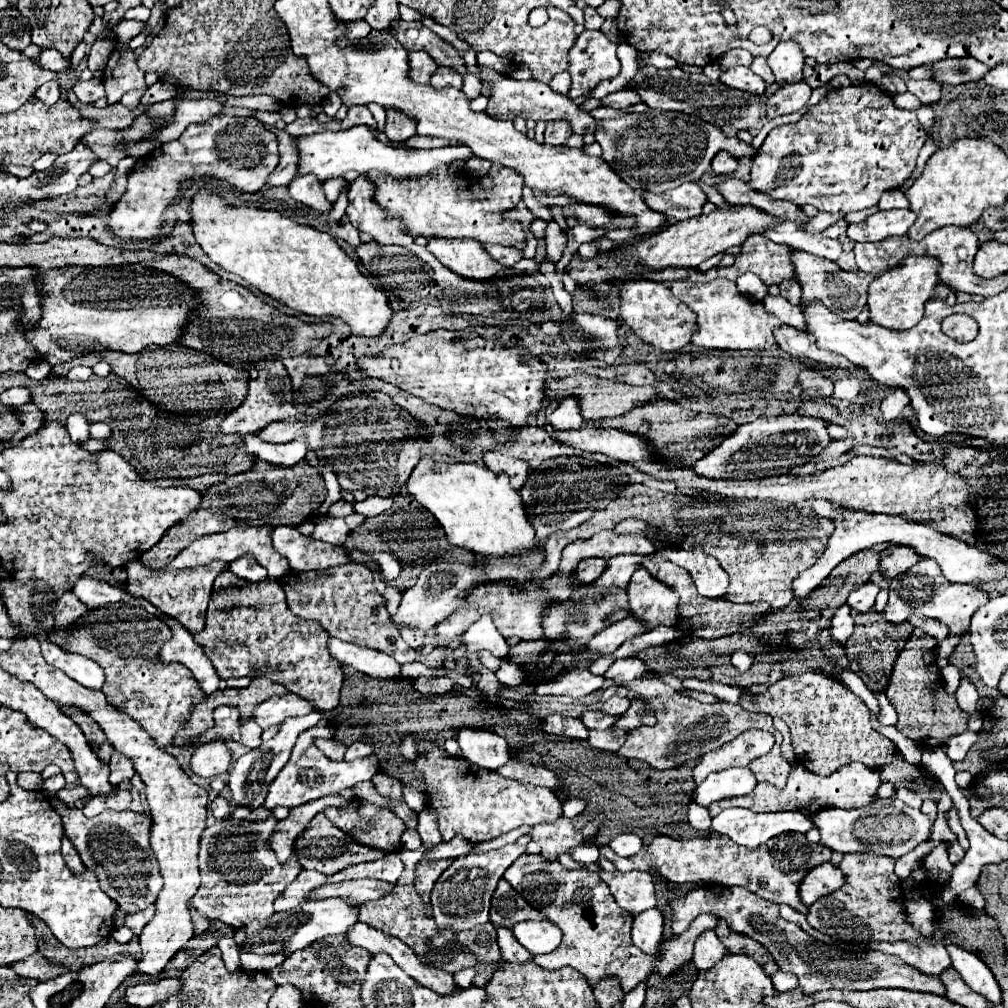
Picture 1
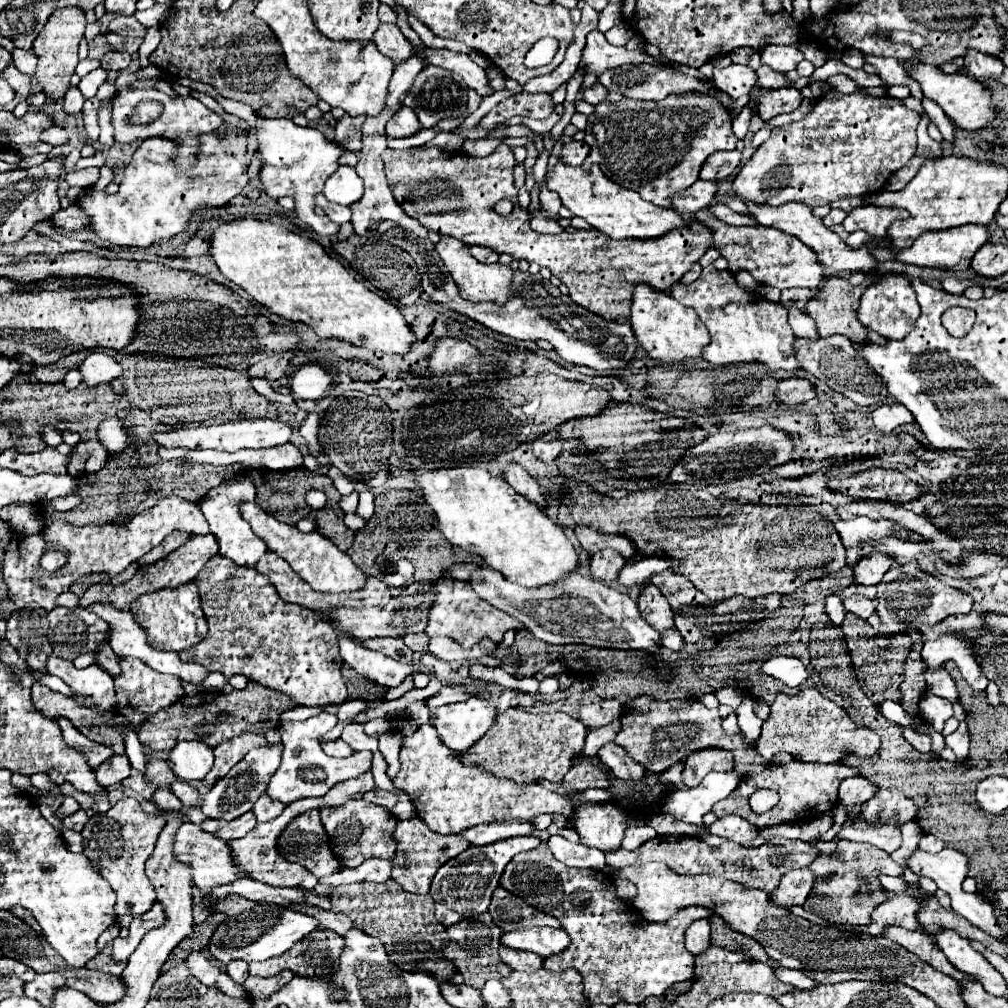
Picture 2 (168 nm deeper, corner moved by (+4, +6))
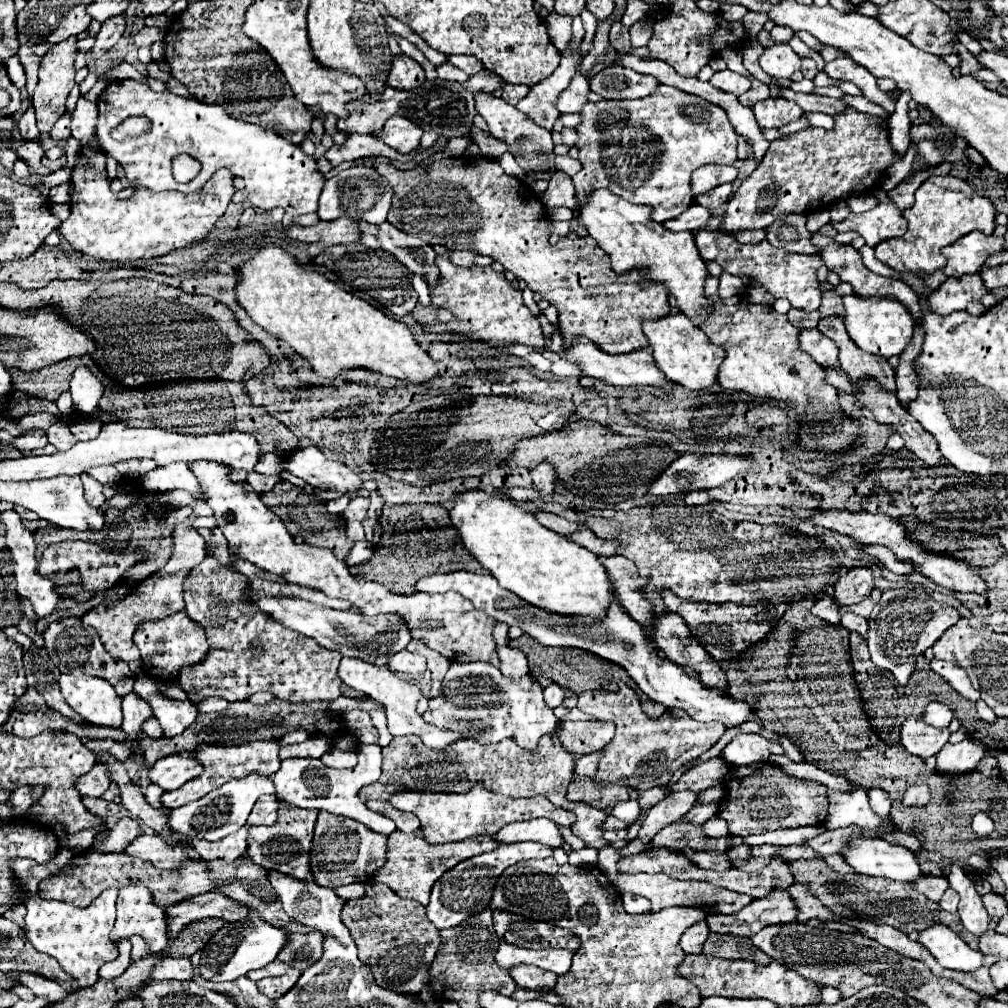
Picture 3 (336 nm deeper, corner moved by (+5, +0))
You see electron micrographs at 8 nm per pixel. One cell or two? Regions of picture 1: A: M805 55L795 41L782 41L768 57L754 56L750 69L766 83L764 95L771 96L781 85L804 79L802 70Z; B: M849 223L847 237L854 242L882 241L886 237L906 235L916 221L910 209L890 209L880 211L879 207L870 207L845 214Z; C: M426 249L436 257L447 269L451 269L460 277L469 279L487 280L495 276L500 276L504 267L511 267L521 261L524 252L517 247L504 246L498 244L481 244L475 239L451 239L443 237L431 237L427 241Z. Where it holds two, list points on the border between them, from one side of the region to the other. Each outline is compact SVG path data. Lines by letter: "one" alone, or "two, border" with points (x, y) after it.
A: two, border (766, 57), (772, 76), (772, 80), (767, 86)
B: two, border (879, 211), (873, 212), (859, 222), (851, 222), (849, 224)
C: two, border (483, 244), (482, 246), (504, 266)

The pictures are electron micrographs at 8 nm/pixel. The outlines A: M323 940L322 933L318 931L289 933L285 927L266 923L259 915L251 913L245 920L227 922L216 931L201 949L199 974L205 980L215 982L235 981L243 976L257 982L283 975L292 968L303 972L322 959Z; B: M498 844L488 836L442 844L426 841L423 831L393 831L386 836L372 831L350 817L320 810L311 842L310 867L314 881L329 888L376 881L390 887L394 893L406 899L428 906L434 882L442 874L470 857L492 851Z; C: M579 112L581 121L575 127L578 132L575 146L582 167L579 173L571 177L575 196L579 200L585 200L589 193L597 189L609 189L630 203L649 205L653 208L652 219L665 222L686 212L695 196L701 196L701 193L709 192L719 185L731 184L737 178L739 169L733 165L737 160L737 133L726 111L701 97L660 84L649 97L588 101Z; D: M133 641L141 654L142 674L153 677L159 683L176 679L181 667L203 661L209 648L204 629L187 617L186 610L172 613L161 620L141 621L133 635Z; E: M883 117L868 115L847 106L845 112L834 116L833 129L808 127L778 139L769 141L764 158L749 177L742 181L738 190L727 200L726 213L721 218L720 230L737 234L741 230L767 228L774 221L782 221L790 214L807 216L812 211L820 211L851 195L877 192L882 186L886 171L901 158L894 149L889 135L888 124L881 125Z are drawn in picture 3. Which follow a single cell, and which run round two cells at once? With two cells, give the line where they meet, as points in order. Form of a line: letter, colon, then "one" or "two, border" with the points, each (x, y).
A: two, border (289, 933), (285, 945), (275, 958), (264, 967), (249, 971), (247, 975)
B: two, border (387, 836), (386, 860), (372, 875), (373, 879)
C: two, border (732, 165), (708, 163), (697, 168), (690, 176), (690, 191), (694, 196)
D: one
E: one

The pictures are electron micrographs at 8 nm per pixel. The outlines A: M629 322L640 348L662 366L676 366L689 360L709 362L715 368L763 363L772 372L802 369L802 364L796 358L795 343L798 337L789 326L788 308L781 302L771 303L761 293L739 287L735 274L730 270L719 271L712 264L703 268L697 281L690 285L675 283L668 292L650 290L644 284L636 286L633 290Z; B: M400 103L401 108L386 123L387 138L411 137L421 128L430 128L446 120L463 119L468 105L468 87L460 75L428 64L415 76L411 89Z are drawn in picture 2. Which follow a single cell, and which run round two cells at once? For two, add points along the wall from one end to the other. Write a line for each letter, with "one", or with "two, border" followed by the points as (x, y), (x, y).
A: two, border (667, 292), (685, 306), (689, 306), (708, 331), (710, 341), (701, 351), (701, 360)
B: two, border (402, 106), (408, 106), (414, 112), (422, 127)

